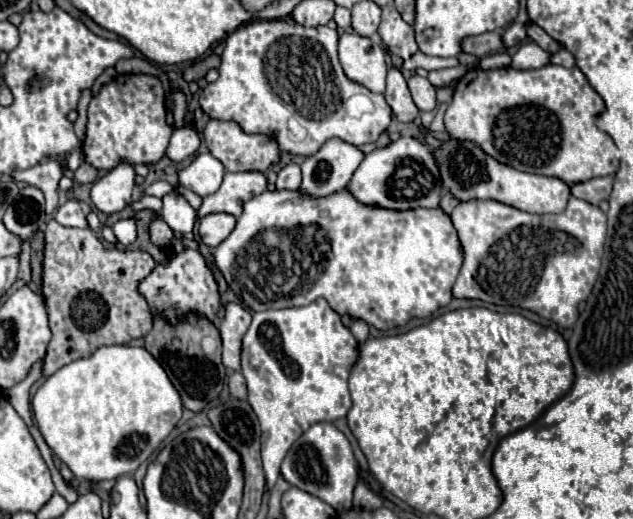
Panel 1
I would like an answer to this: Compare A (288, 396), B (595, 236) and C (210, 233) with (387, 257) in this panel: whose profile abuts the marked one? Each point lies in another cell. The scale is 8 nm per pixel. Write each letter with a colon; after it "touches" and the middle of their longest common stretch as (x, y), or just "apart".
A: touches (302, 305)
B: touches (461, 252)
C: touches (226, 236)

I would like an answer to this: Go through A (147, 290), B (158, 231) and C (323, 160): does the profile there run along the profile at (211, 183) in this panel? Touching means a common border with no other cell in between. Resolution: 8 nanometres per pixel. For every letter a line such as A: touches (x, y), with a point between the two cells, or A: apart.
A: apart
B: apart
C: apart

